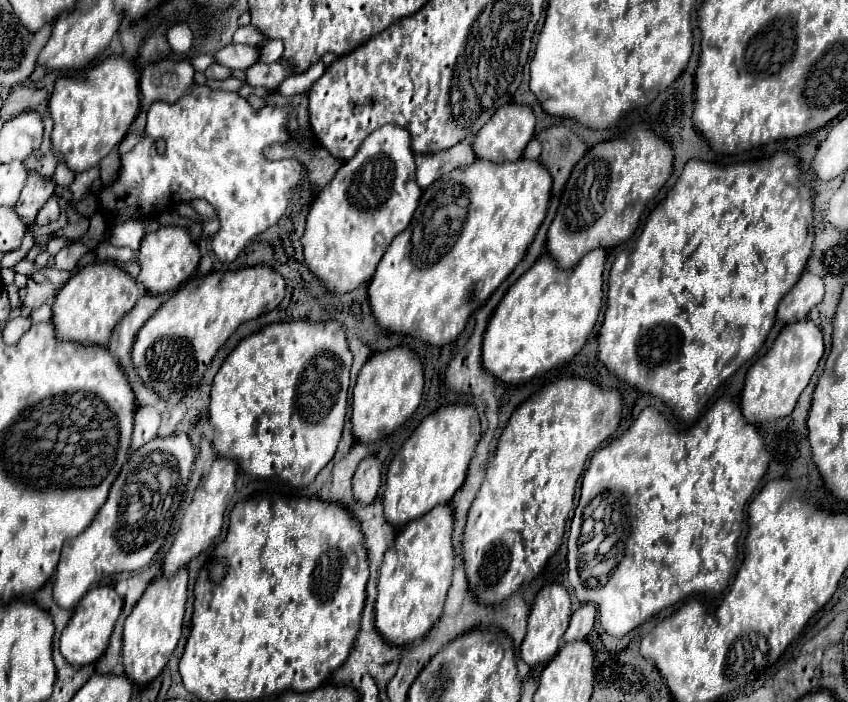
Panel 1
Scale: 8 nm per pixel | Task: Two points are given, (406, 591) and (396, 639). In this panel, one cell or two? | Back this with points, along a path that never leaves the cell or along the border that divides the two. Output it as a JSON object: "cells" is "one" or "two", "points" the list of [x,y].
{"cells":"one","points":[[402,615]]}

